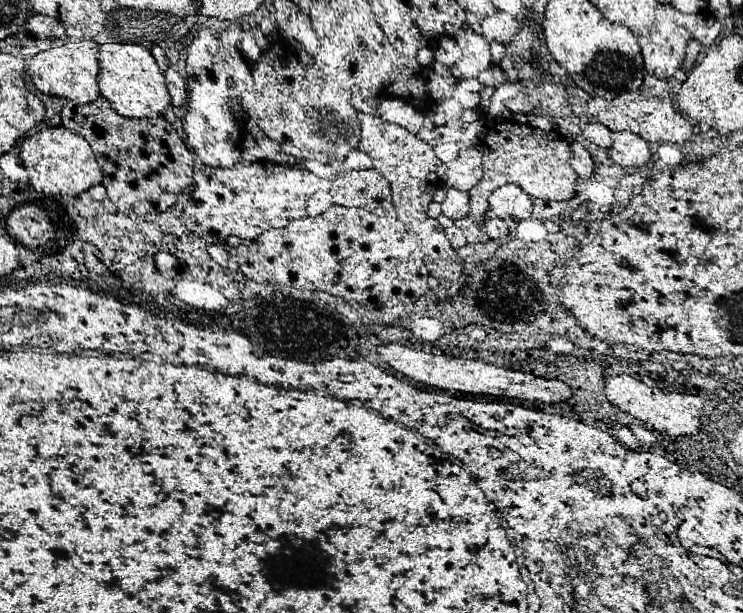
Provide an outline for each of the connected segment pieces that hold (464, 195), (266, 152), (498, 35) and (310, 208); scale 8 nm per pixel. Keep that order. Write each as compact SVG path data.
M449 187L447 189L447 197L441 203L441 209L449 219L467 217L467 213L469 213L469 193Z
M261 137L255 141L255 145L245 147L241 157L243 161L255 161L255 159L273 159L277 153L281 151L281 143L269 139L269 137Z
M499 11L495 15L481 19L481 35L489 41L497 41L503 45L507 45L519 29L521 27L517 19L513 21L513 17L507 17L505 13L499 13Z
M317 191L309 201L307 201L307 213L309 215L319 215L331 205L331 195L327 191Z

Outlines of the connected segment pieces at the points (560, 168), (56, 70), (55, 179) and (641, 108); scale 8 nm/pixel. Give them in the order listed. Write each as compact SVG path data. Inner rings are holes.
M501 119L497 121L497 127L491 127L483 133L483 151L485 151L485 159L483 159L483 175L481 179L471 187L471 213L469 219L471 221L479 221L487 209L487 195L491 191L495 191L497 187L505 185L505 183L515 183L519 185L527 195L531 197L543 197L543 199L567 199L573 193L573 185L575 185L575 173L569 167L569 157L571 157L571 143L567 139L563 139L561 135L555 135L553 131L539 131L529 123L521 123L521 121L511 121L511 119Z
M69 41L61 47L43 51L37 57L33 57L27 65L27 73L31 75L33 85L43 95L65 97L77 105L85 105L85 103L91 103L99 97L99 91L97 91L97 75L99 75L97 51L99 51L99 45L95 41Z
M51 127L25 137L21 145L21 163L29 171L35 191L45 195L81 195L89 187L101 183L101 167L93 157L89 143L65 127Z
M645 75L645 81L639 89L625 91L613 99L603 97L591 97L591 101L585 105L585 111L589 117L599 121L611 131L633 131L645 141L657 141L657 143L683 143L691 135L691 123L689 119L679 113L669 95L669 85L663 79L657 79L653 75Z

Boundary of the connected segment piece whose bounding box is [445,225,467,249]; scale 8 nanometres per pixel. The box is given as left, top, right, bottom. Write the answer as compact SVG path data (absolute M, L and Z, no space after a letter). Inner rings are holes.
M455 225L447 227L447 229L445 229L445 235L449 237L449 241L451 241L451 245L453 245L455 249L467 243L467 241L465 241L465 235L463 235L463 231L461 231L459 227L455 227Z

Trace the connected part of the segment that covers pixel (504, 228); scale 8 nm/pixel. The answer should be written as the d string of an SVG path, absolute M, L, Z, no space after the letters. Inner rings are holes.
M491 217L491 219L487 219L485 223L483 223L483 229L485 229L485 233L487 233L487 237L505 237L507 233L509 233L509 225L503 221L503 219L499 219L499 217Z

